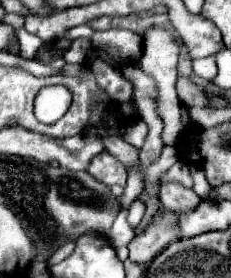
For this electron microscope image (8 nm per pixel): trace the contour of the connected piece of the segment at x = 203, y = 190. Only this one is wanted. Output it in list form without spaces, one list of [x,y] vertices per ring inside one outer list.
[[[190,166],[190,170],[192,170],[192,178],[194,178],[194,192],[200,196],[200,198],[204,198],[204,196],[208,196],[214,188],[206,182],[206,178],[204,178],[204,174],[202,174],[202,168],[198,168],[198,166]]]

